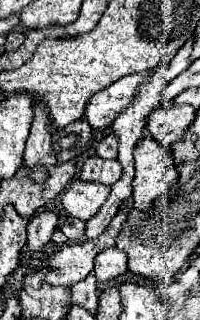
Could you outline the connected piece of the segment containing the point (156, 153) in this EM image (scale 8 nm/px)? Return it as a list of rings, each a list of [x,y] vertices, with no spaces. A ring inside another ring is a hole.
[[[144,136],[136,150],[134,150],[134,162],[136,162],[136,176],[134,176],[134,194],[132,204],[136,210],[146,210],[156,198],[160,198],[168,186],[172,186],[178,178],[178,172],[174,168],[174,160],[168,148],[158,146],[154,138]]]

